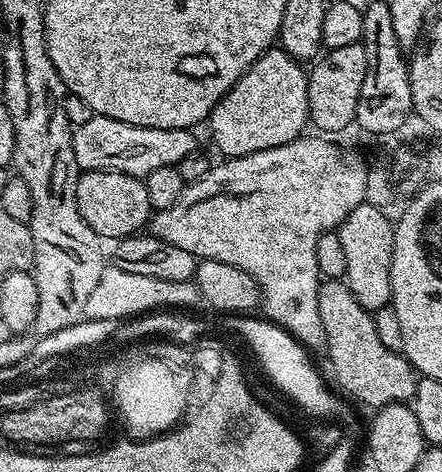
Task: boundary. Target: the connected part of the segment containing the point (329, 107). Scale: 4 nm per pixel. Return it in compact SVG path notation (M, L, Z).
M360 43L336 47L329 50L314 67L314 70L312 68L309 70L306 79L310 108L308 121L311 126L315 125L318 128L315 130L326 135L335 135L334 133L340 132L341 129L355 124L360 87L364 84L364 71L368 71L368 55L364 55L364 47Z

